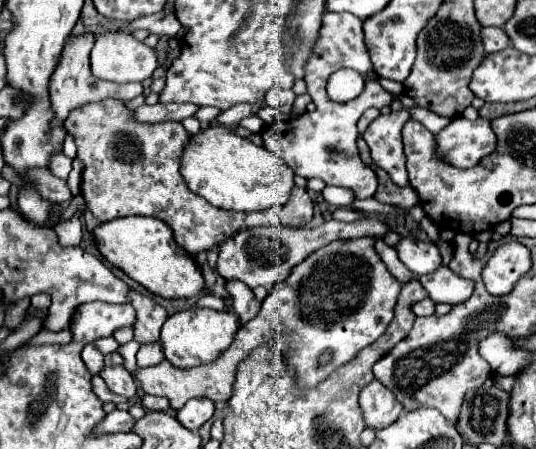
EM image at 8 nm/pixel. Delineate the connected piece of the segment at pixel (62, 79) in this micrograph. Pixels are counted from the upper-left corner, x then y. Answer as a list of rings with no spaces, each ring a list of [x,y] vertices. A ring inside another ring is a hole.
[[[81,33],[81,35],[71,35],[63,47],[61,53],[61,61],[53,73],[53,79],[49,83],[51,89],[51,107],[55,111],[55,121],[53,123],[63,123],[69,115],[69,111],[73,111],[75,107],[81,107],[85,103],[93,103],[93,101],[101,101],[107,97],[115,97],[121,101],[129,101],[137,95],[143,93],[143,85],[141,83],[125,83],[125,85],[117,85],[111,81],[101,81],[97,77],[93,77],[91,69],[89,69],[89,53],[93,47],[93,39],[95,33]]]

